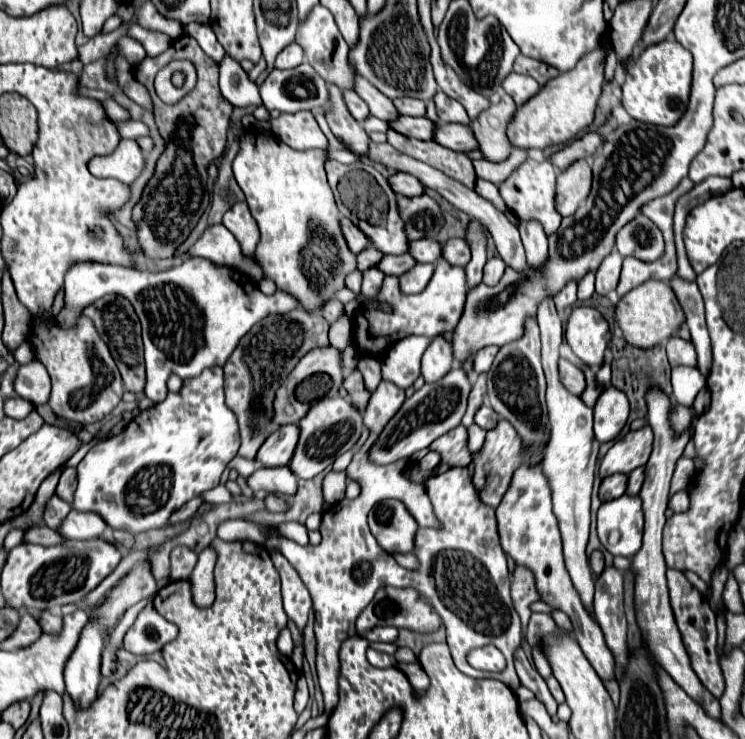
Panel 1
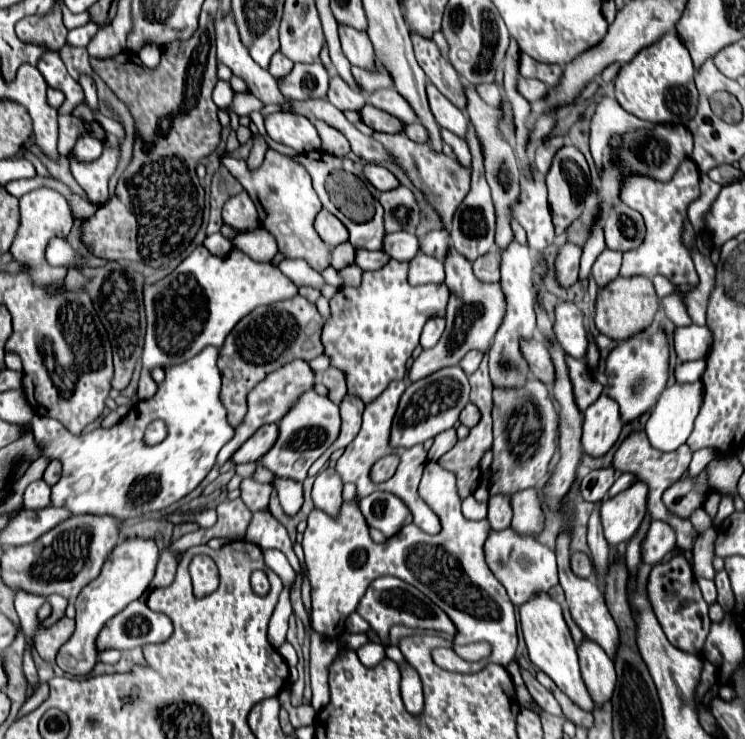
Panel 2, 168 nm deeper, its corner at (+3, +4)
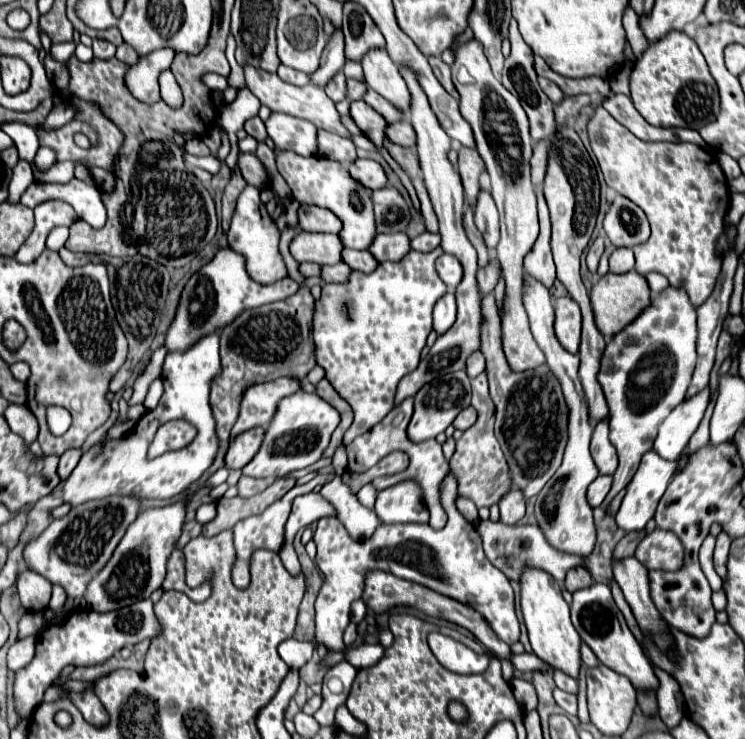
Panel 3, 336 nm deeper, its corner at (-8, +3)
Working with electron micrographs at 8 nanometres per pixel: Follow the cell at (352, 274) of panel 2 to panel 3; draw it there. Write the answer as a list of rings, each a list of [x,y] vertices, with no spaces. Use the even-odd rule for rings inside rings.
[[[344,262],[332,266],[320,266],[320,278],[324,282],[344,282],[348,280],[348,274],[350,274],[350,266],[346,266]]]

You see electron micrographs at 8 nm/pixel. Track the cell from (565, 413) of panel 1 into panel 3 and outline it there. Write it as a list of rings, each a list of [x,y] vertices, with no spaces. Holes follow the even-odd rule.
[[[592,584],[584,590],[578,590],[574,594],[570,614],[572,614],[572,624],[576,632],[580,634],[582,642],[586,642],[592,648],[592,652],[604,666],[626,676],[636,690],[642,690],[642,692],[658,690],[658,678],[654,674],[654,668],[648,662],[642,646],[638,644],[630,628],[626,626],[626,620],[622,612],[618,610],[618,606],[614,604],[610,588],[606,584]]]

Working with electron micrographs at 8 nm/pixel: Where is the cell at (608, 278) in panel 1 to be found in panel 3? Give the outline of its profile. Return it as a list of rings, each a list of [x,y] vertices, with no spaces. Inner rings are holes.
[[[616,248],[610,256],[610,272],[624,274],[634,270],[634,252],[632,248]]]

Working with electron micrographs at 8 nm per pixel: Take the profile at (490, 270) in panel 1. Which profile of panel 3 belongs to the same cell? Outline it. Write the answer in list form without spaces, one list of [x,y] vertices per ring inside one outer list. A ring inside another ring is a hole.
[[[492,260],[492,266],[486,266],[486,268],[478,268],[478,274],[476,274],[476,280],[478,280],[478,292],[484,296],[488,292],[492,292],[496,288],[496,282],[500,278],[502,270],[500,270],[500,264],[498,260]]]

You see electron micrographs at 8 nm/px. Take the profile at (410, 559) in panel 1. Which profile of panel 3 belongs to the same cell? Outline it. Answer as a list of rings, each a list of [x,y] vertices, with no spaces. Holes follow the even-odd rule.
[[[366,484],[358,494],[356,494],[356,498],[364,504],[364,506],[368,506],[368,508],[374,508],[374,504],[376,501],[376,494],[378,494],[378,490],[372,486],[372,484]]]

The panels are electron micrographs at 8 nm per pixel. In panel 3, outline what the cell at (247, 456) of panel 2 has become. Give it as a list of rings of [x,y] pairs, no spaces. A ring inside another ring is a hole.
[[[252,428],[252,430],[246,430],[246,432],[234,436],[230,440],[230,446],[224,456],[226,468],[230,468],[230,470],[244,468],[244,464],[248,464],[254,458],[256,448],[260,448],[262,436],[264,436],[264,428]]]

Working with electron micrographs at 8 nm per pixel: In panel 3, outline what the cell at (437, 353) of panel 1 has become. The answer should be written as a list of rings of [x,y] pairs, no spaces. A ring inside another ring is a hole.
[[[446,292],[434,306],[434,330],[444,334],[456,320],[456,298],[454,292]]]

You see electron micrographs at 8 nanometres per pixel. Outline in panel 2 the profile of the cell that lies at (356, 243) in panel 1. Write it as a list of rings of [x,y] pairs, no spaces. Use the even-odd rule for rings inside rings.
[[[323,209],[323,211],[317,215],[315,229],[317,229],[319,237],[321,237],[329,247],[337,247],[337,245],[349,241],[349,231],[347,231],[347,227],[345,227],[335,215],[331,215],[327,209]]]

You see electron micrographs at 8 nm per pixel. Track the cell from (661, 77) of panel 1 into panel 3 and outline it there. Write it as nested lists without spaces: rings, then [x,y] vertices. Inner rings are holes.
[[[670,32],[648,46],[632,70],[630,92],[636,110],[652,126],[700,130],[708,122],[714,122],[720,112],[716,80],[712,78],[700,48],[684,32]]]

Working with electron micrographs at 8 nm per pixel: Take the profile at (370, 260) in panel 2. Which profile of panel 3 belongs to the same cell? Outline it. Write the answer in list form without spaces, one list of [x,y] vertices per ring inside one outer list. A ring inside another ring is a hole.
[[[342,250],[342,260],[352,268],[352,270],[362,270],[362,272],[372,272],[376,268],[376,258],[372,258],[372,254],[368,254],[366,250]]]

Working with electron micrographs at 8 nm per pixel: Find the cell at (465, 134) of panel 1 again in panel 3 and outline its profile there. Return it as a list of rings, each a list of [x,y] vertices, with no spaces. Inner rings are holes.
[[[398,120],[398,122],[386,126],[386,140],[392,144],[410,148],[416,144],[416,134],[414,134],[412,124],[408,120]]]

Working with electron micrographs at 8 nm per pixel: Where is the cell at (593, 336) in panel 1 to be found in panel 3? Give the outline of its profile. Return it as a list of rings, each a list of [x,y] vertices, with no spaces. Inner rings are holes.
[[[558,298],[556,300],[556,320],[554,320],[554,332],[562,348],[566,348],[570,354],[578,354],[580,346],[580,326],[582,326],[582,316],[580,308],[572,298]]]

